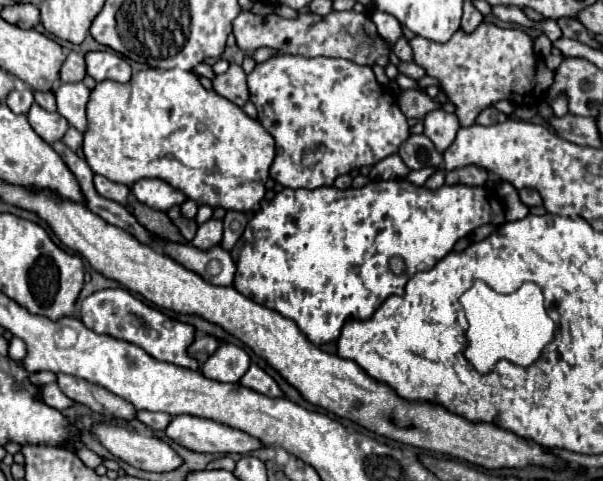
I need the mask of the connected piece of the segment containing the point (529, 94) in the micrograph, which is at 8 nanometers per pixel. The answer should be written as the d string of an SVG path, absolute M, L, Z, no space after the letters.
M481 22L471 34L465 34L463 30L457 30L447 42L431 42L421 36L415 36L409 40L409 46L413 50L413 62L419 64L427 76L433 76L439 80L439 88L447 98L455 104L455 114L461 122L461 126L473 126L479 112L485 108L497 104L499 100L507 100L513 106L539 106L545 100L545 92L551 88L555 70L549 70L545 60L535 54L533 40L523 30L505 30L495 26L493 22Z

